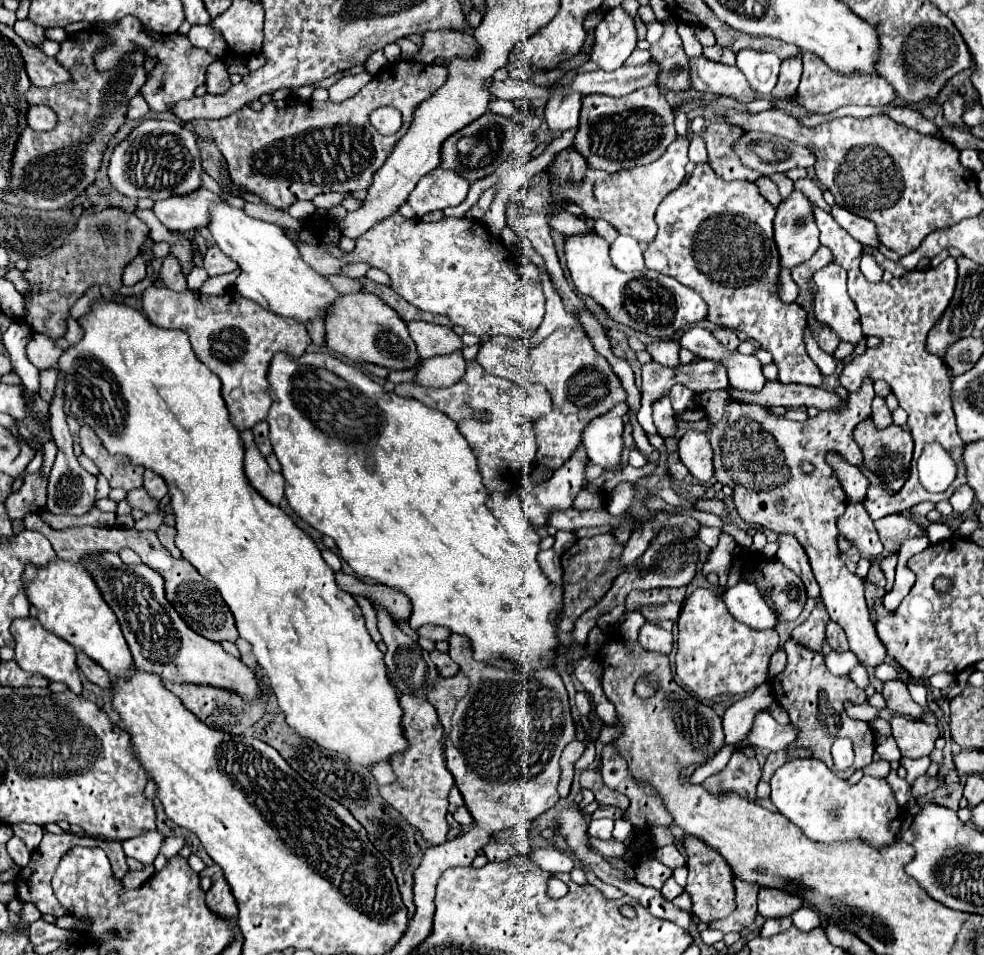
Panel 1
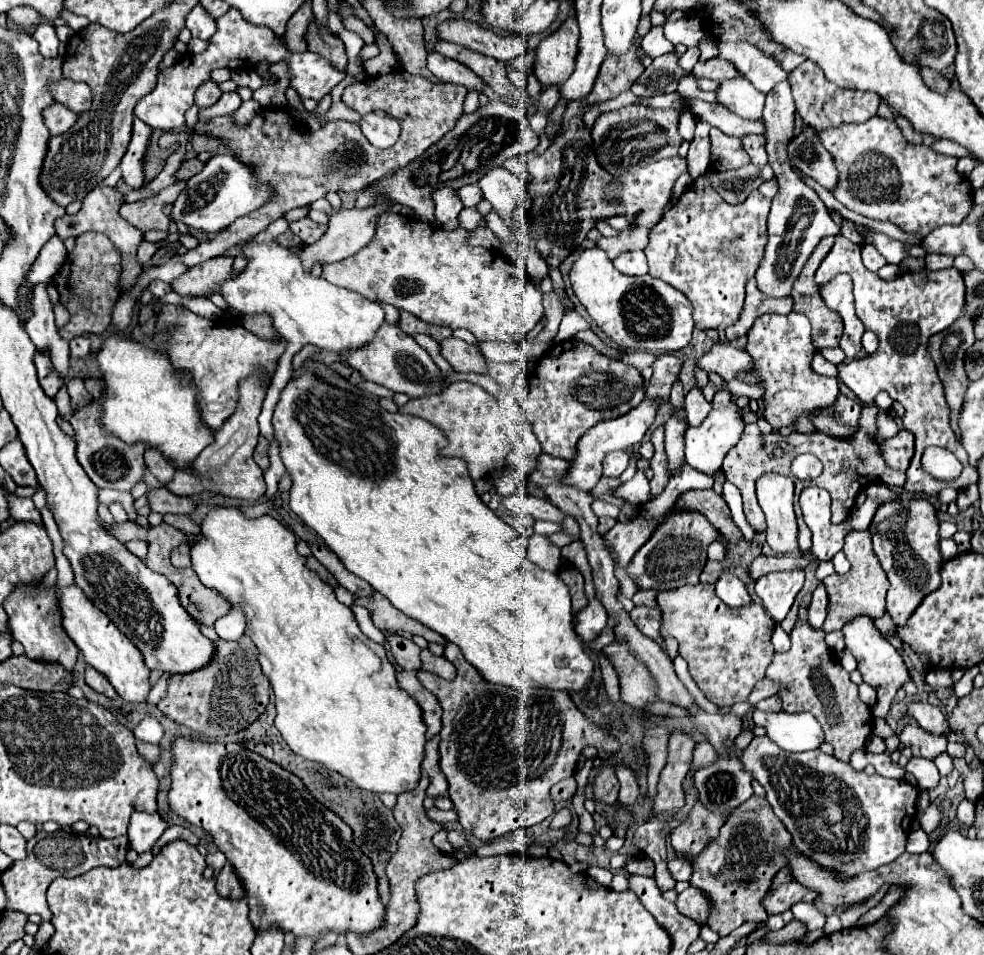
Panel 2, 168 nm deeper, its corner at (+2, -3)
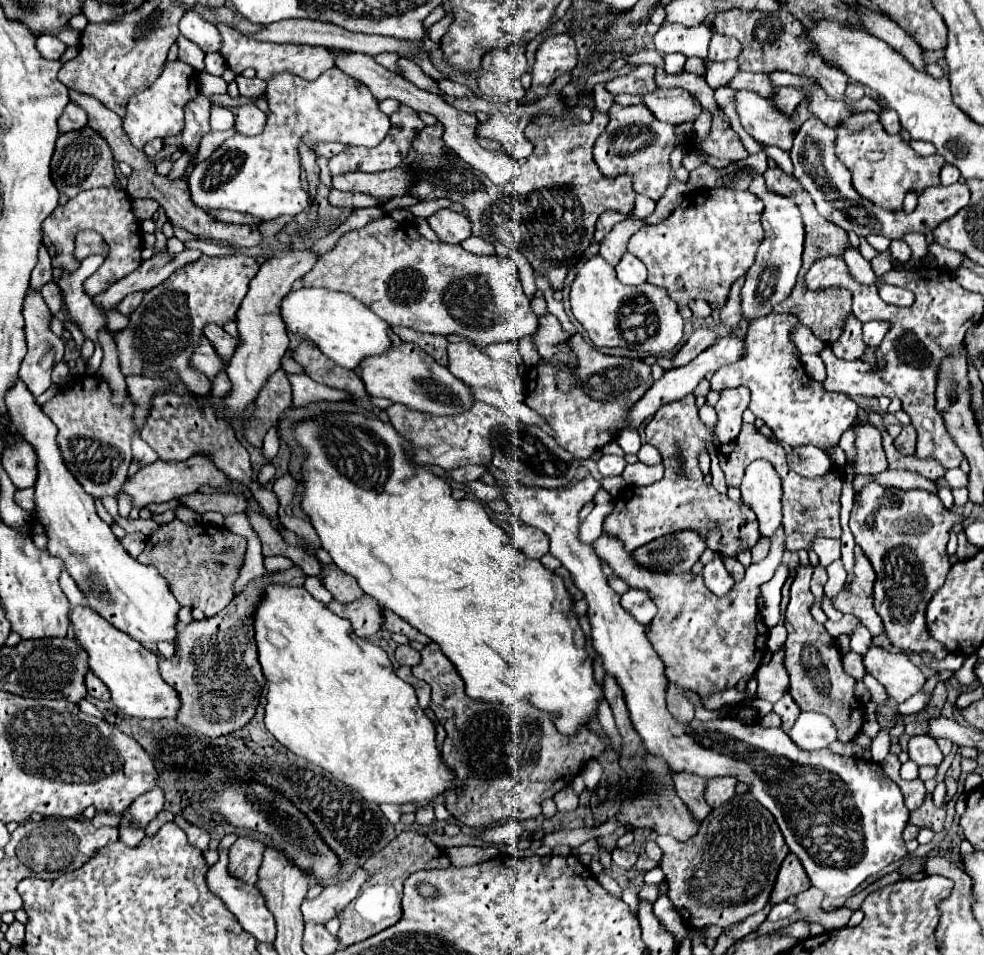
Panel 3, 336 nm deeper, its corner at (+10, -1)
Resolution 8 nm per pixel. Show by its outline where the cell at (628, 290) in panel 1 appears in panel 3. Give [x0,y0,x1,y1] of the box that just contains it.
[570,254,684,356]

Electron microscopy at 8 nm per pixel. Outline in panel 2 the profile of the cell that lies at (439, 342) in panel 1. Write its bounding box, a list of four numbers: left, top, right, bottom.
[440,338,486,374]

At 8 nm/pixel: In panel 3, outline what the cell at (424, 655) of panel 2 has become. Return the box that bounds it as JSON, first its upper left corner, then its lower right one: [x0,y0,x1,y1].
[396,646,420,666]

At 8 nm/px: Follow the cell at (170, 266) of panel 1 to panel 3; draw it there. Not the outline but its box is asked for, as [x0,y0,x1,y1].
[118,292,146,314]

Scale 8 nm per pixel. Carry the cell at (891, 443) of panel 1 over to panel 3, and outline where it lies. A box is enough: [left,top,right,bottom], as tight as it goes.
[894,426,916,456]

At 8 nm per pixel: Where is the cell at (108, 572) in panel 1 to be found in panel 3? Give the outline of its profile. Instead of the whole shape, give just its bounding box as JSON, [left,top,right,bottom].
[4,380,180,646]

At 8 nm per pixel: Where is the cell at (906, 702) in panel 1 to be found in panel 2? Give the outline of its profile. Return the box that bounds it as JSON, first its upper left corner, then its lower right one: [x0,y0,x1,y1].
[908,702,952,734]

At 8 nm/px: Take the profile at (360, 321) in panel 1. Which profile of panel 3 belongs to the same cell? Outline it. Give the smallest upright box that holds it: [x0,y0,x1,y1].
[358,342,474,414]

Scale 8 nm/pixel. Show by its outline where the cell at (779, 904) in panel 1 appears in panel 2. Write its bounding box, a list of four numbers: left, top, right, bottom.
[762,866,818,914]

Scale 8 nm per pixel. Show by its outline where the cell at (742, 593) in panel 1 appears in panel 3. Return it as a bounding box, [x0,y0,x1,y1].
[702,556,734,598]

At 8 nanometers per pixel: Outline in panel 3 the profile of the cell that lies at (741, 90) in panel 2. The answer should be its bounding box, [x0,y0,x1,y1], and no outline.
[734,90,794,150]

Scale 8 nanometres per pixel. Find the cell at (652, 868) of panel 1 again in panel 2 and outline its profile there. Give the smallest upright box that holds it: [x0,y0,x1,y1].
[624,856,654,876]

